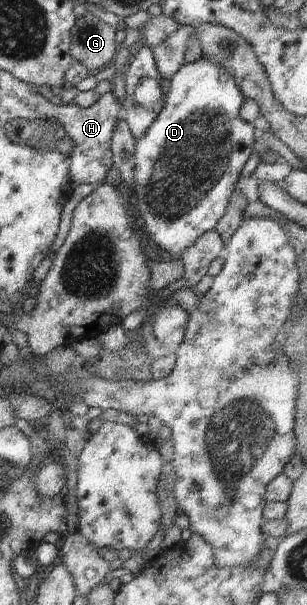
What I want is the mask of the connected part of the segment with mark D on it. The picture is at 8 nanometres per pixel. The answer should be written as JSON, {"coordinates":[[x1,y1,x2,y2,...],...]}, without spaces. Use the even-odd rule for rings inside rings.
{"coordinates":[[200,58,174,75,170,82,165,108,158,114,149,132,137,139,136,186,133,202,145,221,149,237,172,256,185,257,192,245,205,233,214,231,226,215,226,207,246,175,245,166,254,153,253,124,240,117,246,101,226,67]]}

